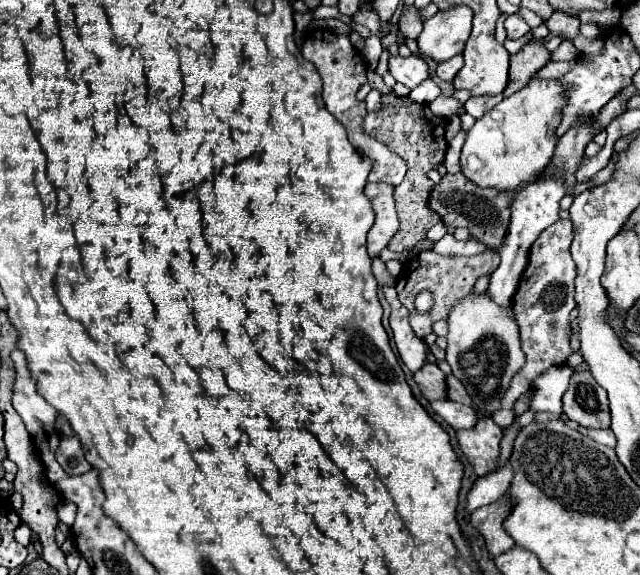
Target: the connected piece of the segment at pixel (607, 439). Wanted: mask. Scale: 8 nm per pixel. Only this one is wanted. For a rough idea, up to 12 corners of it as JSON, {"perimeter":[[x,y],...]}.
{"perimeter":[[580,429],[594,441],[614,447],[616,437],[610,429]]}

